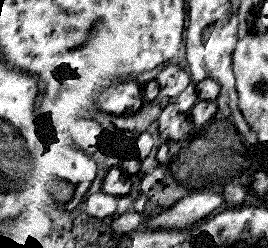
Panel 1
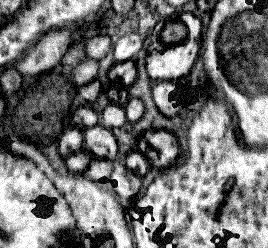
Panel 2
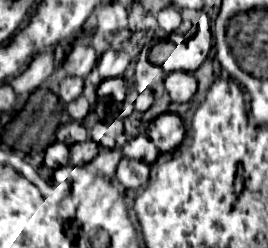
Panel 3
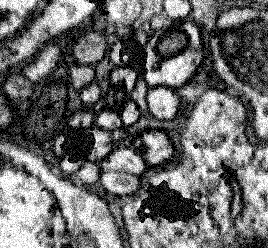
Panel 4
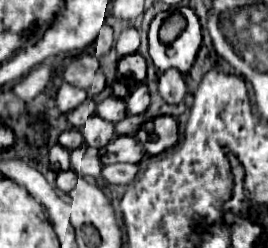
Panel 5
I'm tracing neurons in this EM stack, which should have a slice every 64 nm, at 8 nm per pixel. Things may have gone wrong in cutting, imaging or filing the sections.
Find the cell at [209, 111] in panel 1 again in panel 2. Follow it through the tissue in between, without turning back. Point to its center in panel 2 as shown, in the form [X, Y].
[71, 142]

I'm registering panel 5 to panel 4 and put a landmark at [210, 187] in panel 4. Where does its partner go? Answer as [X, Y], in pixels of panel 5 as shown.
[209, 170]

